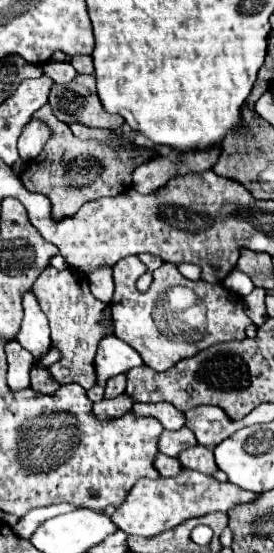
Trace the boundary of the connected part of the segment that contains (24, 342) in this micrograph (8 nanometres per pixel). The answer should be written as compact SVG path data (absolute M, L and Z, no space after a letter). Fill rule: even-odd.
M25 293L25 297L31 297L31 305L25 305L23 299L23 309L25 309L25 317L21 323L21 329L17 333L17 341L21 343L21 347L25 347L35 359L41 359L47 355L49 351L49 323L47 317L43 315L43 311L39 309L33 293ZM35 301L35 305L33 305Z

